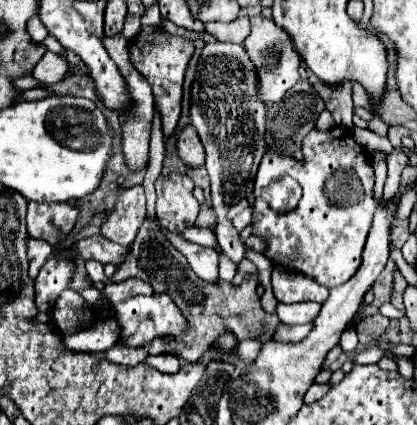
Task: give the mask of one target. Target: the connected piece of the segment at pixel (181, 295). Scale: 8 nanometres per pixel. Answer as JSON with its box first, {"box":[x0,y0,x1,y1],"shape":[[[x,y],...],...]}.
{"box":[105,218,281,364],"shape":[[[149,218],[141,226],[141,232],[137,234],[137,240],[133,242],[129,254],[117,266],[117,272],[109,280],[123,282],[127,278],[139,278],[149,282],[155,294],[169,294],[175,306],[185,316],[187,330],[177,338],[161,338],[161,340],[157,338],[153,340],[153,344],[145,344],[139,348],[131,348],[119,342],[105,352],[105,358],[113,360],[115,364],[127,364],[127,362],[139,364],[147,356],[159,356],[159,354],[175,354],[181,358],[203,356],[207,350],[211,350],[215,338],[225,330],[235,332],[237,340],[251,338],[251,340],[267,342],[273,338],[275,328],[281,324],[277,314],[267,314],[259,304],[259,296],[255,290],[259,284],[257,274],[249,274],[249,278],[243,280],[239,286],[234,286],[220,277],[217,278],[217,282],[203,284],[203,280],[197,278],[197,274],[189,268],[185,256],[173,248],[173,244],[159,232],[157,224],[151,222]]]}

